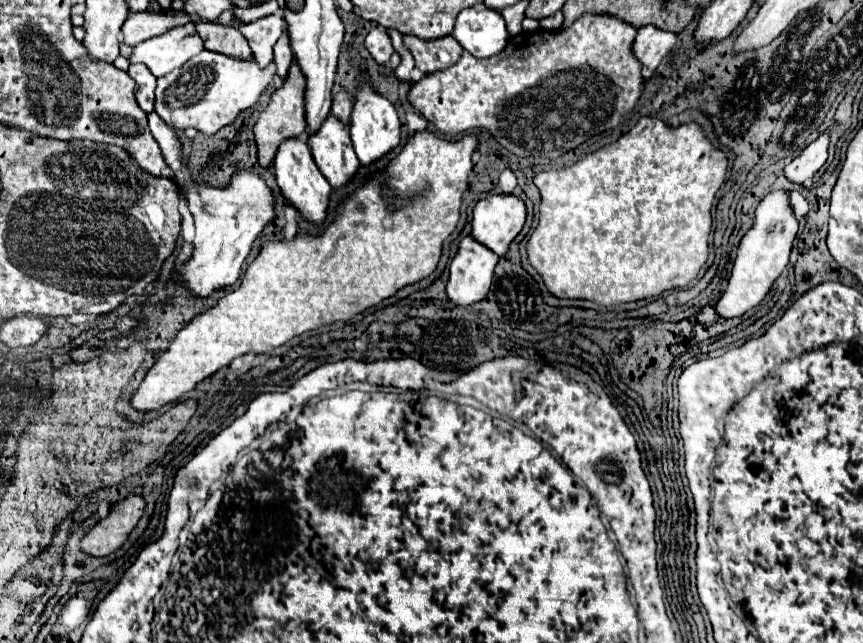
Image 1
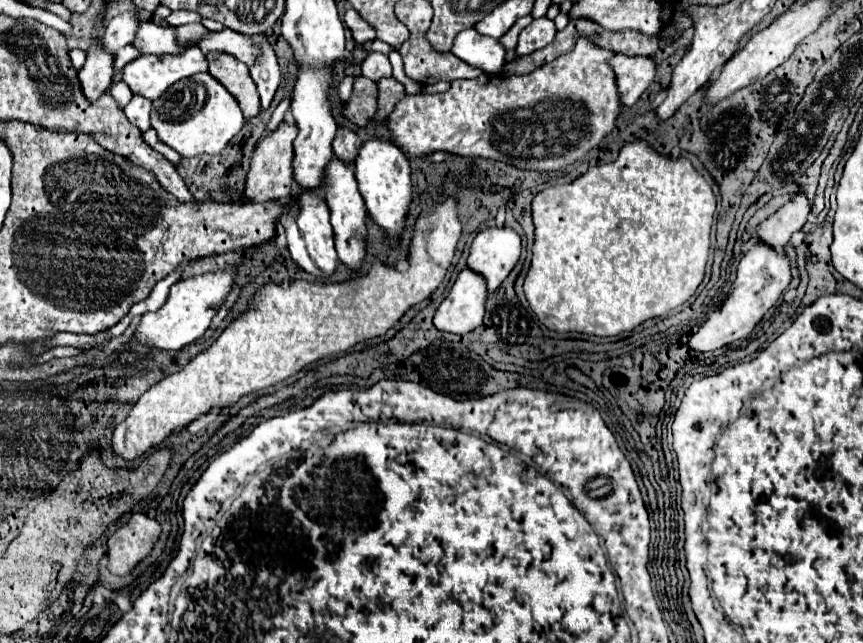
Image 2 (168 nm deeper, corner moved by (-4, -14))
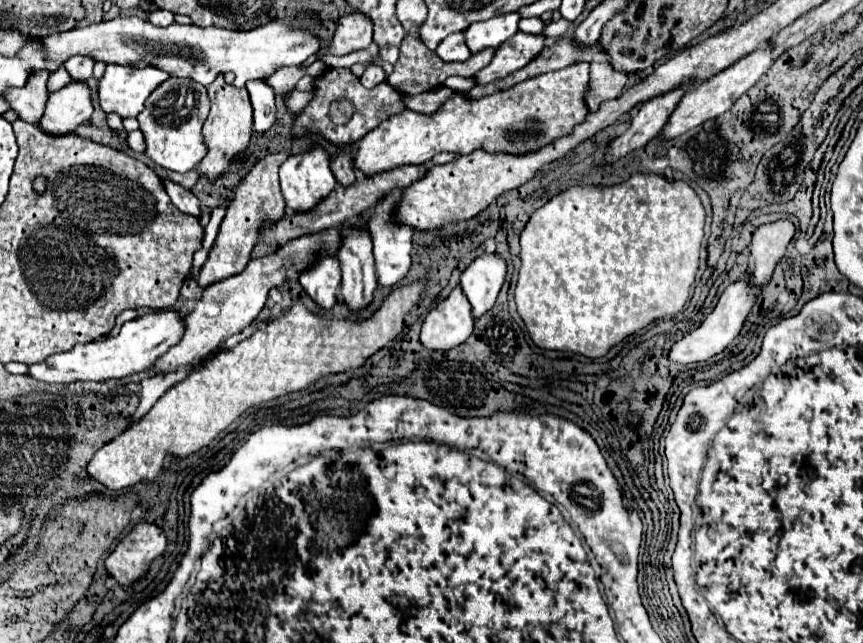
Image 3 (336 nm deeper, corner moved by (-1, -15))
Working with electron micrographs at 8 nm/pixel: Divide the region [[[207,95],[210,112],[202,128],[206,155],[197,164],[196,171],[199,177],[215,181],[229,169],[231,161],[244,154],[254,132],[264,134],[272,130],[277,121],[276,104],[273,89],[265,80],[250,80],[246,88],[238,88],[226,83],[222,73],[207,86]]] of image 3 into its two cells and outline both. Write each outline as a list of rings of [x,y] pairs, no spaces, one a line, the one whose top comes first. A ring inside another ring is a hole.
[[[224,74],[218,75],[211,85],[207,86],[210,100],[210,112],[202,128],[203,143],[206,145],[206,155],[196,166],[199,177],[207,181],[215,181],[229,169],[231,161],[242,156],[248,148],[253,132],[253,112],[250,95],[247,88],[238,88],[224,80]]]
[[[250,80],[246,83],[253,112],[253,132],[264,134],[275,125],[276,104],[272,87],[265,80]]]

